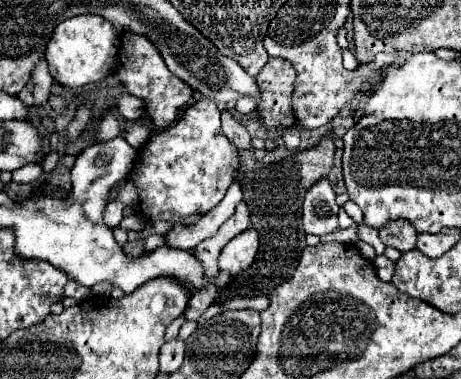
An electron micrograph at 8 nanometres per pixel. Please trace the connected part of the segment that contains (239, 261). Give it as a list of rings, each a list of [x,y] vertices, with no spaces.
[[[246,229],[244,233],[236,235],[232,241],[226,243],[218,257],[218,267],[228,271],[230,275],[238,275],[246,271],[258,251],[258,233],[254,229]]]

